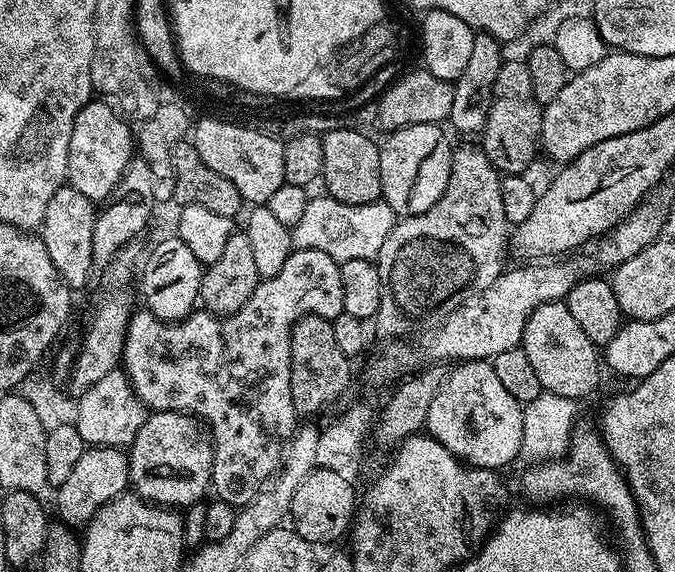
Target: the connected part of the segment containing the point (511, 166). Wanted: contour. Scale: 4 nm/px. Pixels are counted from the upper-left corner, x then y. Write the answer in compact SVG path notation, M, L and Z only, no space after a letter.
M504 61L504 65L498 70L498 78L494 81L490 114L486 118L486 126L482 133L484 153L490 158L490 162L496 167L497 172L509 176L527 173L527 168L536 160L536 151L539 153L542 148L540 131L542 130L543 121L542 105L534 98L534 86L530 82L530 70L527 63L522 61Z

